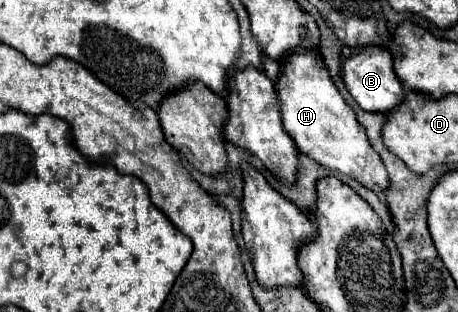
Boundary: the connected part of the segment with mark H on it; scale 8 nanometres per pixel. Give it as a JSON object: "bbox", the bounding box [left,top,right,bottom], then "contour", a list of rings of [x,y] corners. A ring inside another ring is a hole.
{"bbox":[276,53,388,187],"contour":[[[290,53],[282,61],[280,77],[276,81],[276,93],[280,99],[280,115],[286,133],[296,143],[298,151],[318,161],[328,169],[336,169],[364,187],[388,187],[388,173],[382,159],[372,149],[362,125],[358,125],[354,111],[342,99],[328,75],[328,69],[318,53]]]}

